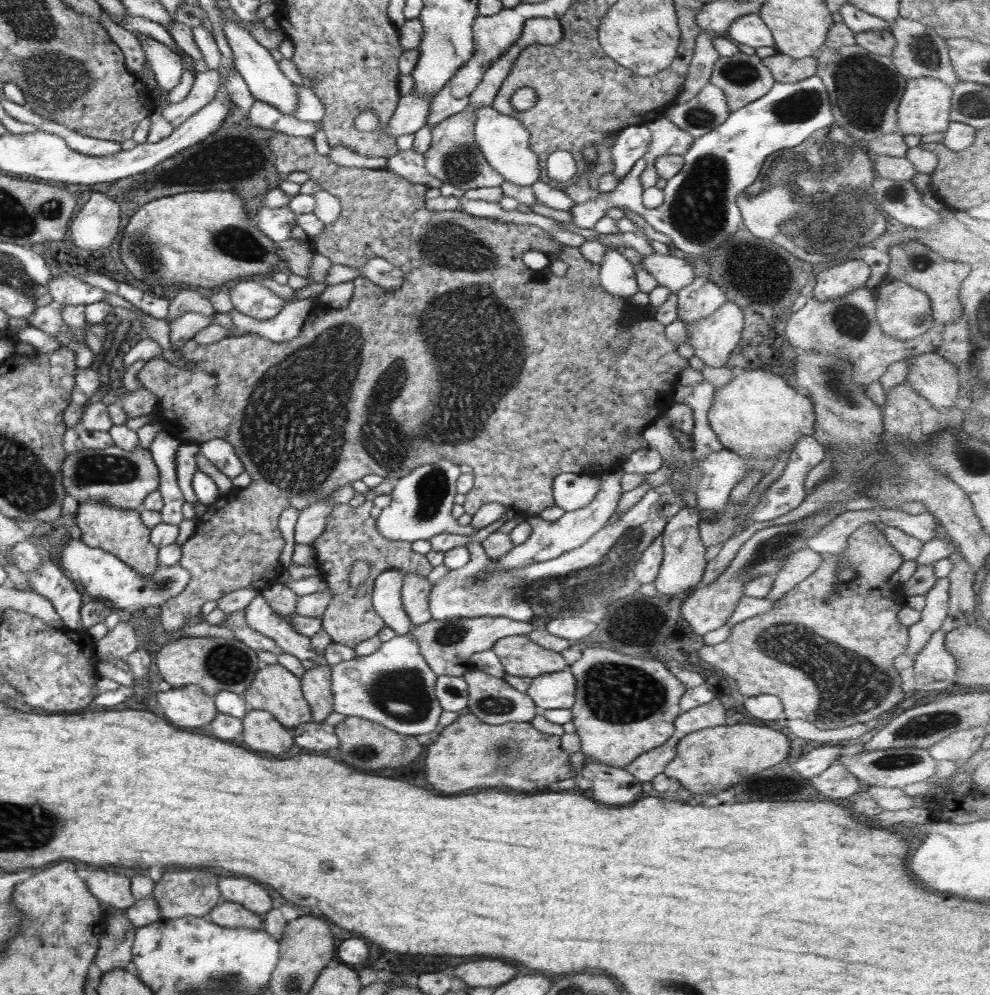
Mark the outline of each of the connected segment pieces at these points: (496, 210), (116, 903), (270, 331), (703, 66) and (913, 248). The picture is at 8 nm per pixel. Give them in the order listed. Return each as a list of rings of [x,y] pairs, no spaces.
[[[464,195],[459,197],[460,211],[467,212],[478,218],[495,218],[500,222],[513,222],[514,224],[532,224],[550,232],[568,231],[559,224],[558,220],[536,214],[532,211],[506,210],[500,203],[487,200],[470,200]]]
[[[93,868],[86,879],[90,893],[100,902],[114,909],[126,910],[134,906],[136,900],[131,892],[131,879],[119,873],[107,873],[102,868]]]
[[[314,298],[287,301],[282,310],[269,320],[259,321],[236,310],[230,313],[234,326],[245,334],[257,334],[272,342],[296,339],[304,321],[314,310]]]
[[[702,30],[696,37],[688,78],[686,78],[683,89],[677,94],[672,105],[682,104],[690,100],[696,96],[706,84],[709,84],[715,62],[719,57],[718,51],[712,44],[712,39],[720,36],[722,36],[722,34]]]
[[[914,239],[898,241],[885,249],[891,258],[888,272],[890,279],[907,283],[915,290],[926,294],[931,301],[931,312],[935,324],[948,325],[960,319],[963,315],[963,307],[959,296],[962,282],[968,278],[971,269],[969,264],[946,260],[925,244]]]

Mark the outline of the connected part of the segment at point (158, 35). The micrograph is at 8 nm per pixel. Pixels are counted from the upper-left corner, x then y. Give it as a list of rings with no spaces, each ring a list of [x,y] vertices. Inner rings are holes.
[[[127,14],[123,19],[111,15],[111,19],[115,20],[116,24],[125,28],[128,32],[140,32],[141,34],[165,44],[167,47],[170,47],[176,54],[178,54],[178,56],[180,56],[180,58],[182,58],[184,67],[189,71],[192,71],[192,76],[195,76],[196,72],[195,66],[193,65],[193,58],[181,50],[177,45],[177,42],[173,39],[171,32],[164,25],[152,22],[141,16],[132,16],[131,14]]]

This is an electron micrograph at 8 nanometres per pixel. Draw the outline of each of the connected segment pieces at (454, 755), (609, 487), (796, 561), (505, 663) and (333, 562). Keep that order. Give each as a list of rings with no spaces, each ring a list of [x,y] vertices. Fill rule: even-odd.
[[[472,713],[459,715],[452,723],[440,731],[436,742],[432,742],[426,750],[426,780],[444,794],[466,792],[474,788],[510,788],[518,792],[536,792],[546,788],[552,782],[578,777],[572,771],[570,753],[561,747],[561,737],[544,734],[536,730],[531,722],[515,722],[491,725],[482,722]]]
[[[623,469],[606,471],[599,477],[601,487],[594,500],[584,508],[575,511],[565,511],[565,513],[554,522],[540,518],[538,514],[526,516],[526,520],[531,526],[531,535],[526,542],[514,545],[504,556],[494,559],[496,565],[501,568],[518,568],[532,563],[543,562],[556,558],[564,552],[582,546],[593,534],[596,534],[615,514],[619,500],[622,496],[620,479],[625,472]]]
[[[803,548],[798,552],[793,552],[788,561],[784,563],[775,576],[772,590],[768,596],[770,600],[780,600],[784,594],[795,586],[806,580],[822,563],[821,553],[814,552],[811,548]]]
[[[526,635],[501,638],[492,645],[491,649],[498,655],[505,672],[514,676],[536,678],[540,675],[560,672],[570,667],[570,664],[566,663],[559,652],[542,648]]]
[[[335,504],[328,515],[324,532],[310,545],[316,551],[315,565],[319,574],[333,594],[321,618],[323,629],[334,643],[350,648],[354,648],[363,640],[377,636],[378,631],[385,625],[382,617],[375,611],[371,599],[376,577],[381,572],[396,570],[403,576],[410,572],[434,577],[436,571],[424,555],[411,549],[411,543],[390,540],[382,536],[377,522],[366,509],[363,505],[352,508],[349,504]],[[354,562],[366,562],[369,566],[368,578],[359,590],[352,588],[348,580]]]

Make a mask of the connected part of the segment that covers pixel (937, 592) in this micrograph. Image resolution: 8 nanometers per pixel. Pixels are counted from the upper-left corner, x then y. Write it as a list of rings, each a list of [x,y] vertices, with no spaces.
[[[948,577],[938,578],[925,594],[925,607],[921,611],[920,620],[907,627],[910,637],[904,653],[910,658],[914,658],[915,654],[922,650],[933,632],[941,629],[949,611],[949,588]]]

